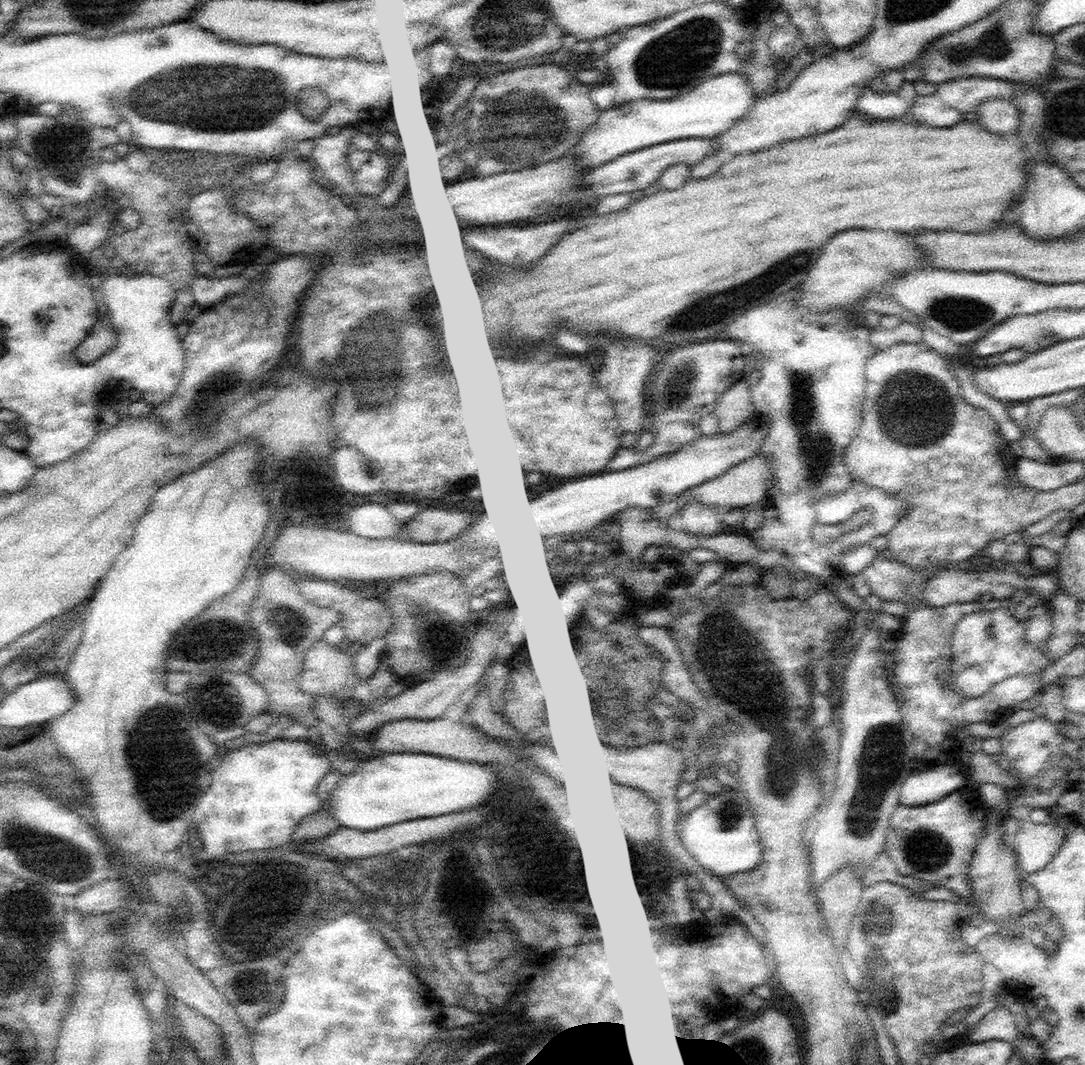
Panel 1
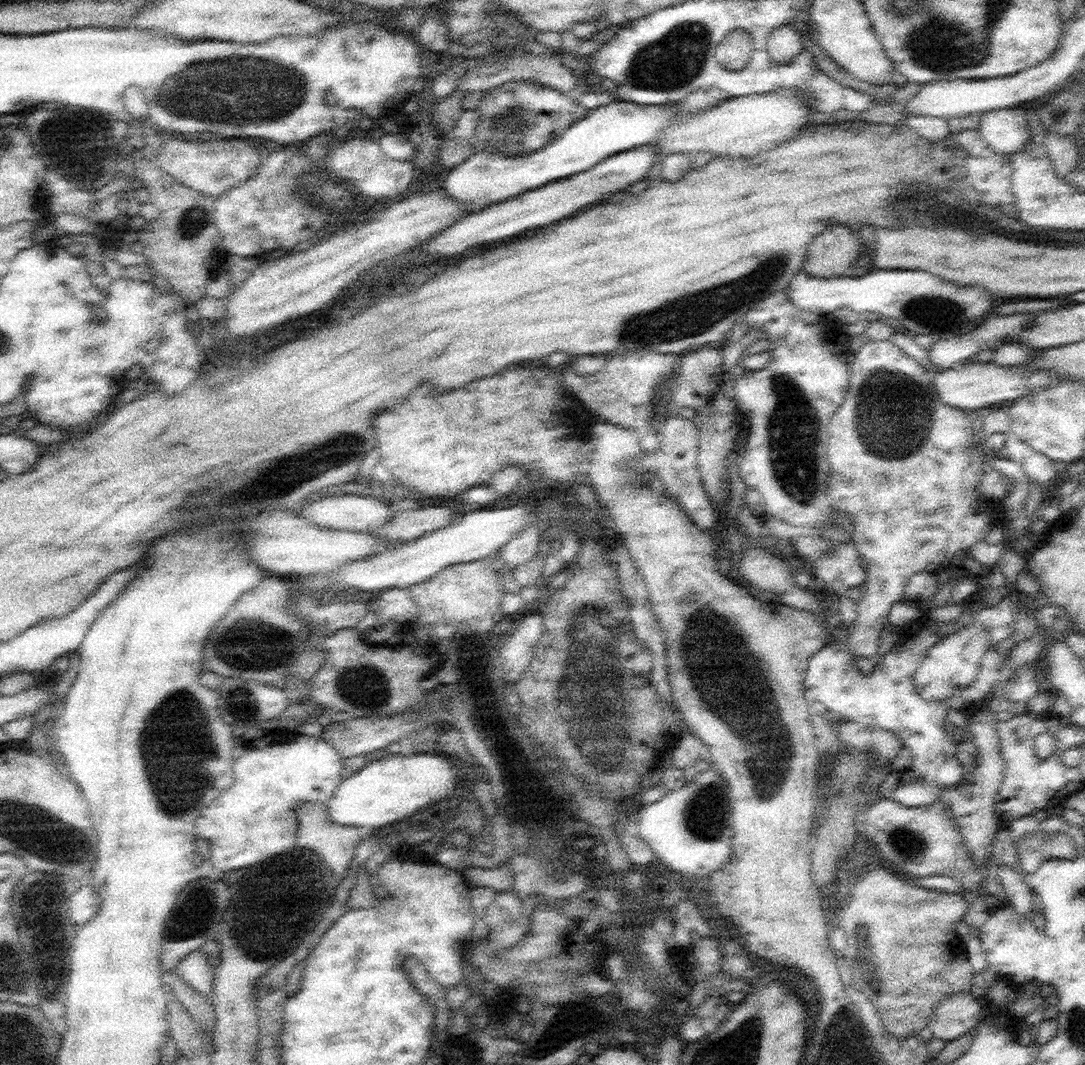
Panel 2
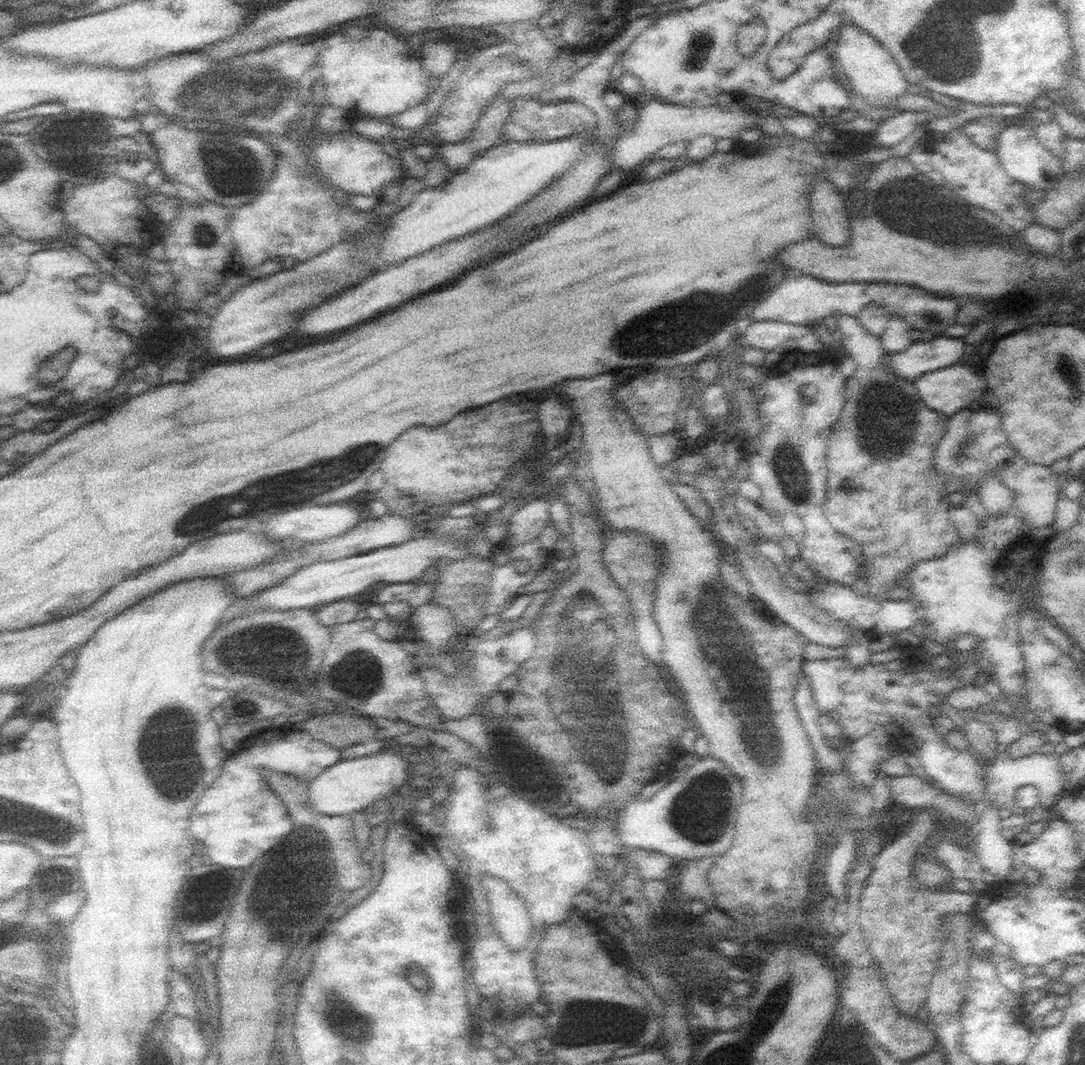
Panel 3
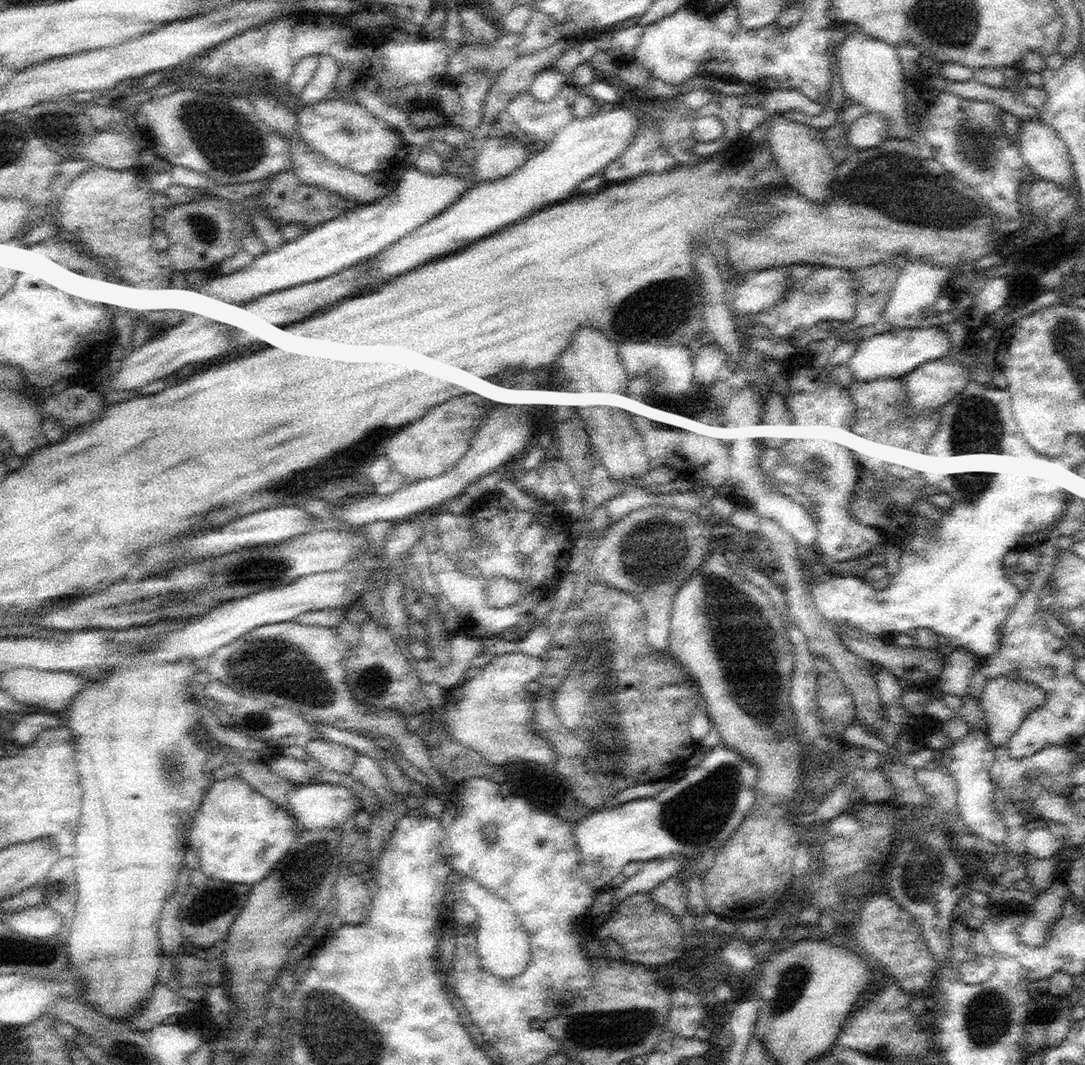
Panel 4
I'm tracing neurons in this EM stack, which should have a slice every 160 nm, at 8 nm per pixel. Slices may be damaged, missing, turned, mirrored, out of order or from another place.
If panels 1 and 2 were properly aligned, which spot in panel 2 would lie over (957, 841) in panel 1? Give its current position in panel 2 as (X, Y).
(948, 843)

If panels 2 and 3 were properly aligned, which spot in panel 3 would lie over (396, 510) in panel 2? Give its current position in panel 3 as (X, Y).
(394, 519)

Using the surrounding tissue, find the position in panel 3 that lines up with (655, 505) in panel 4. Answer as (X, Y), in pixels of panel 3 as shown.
(653, 511)

